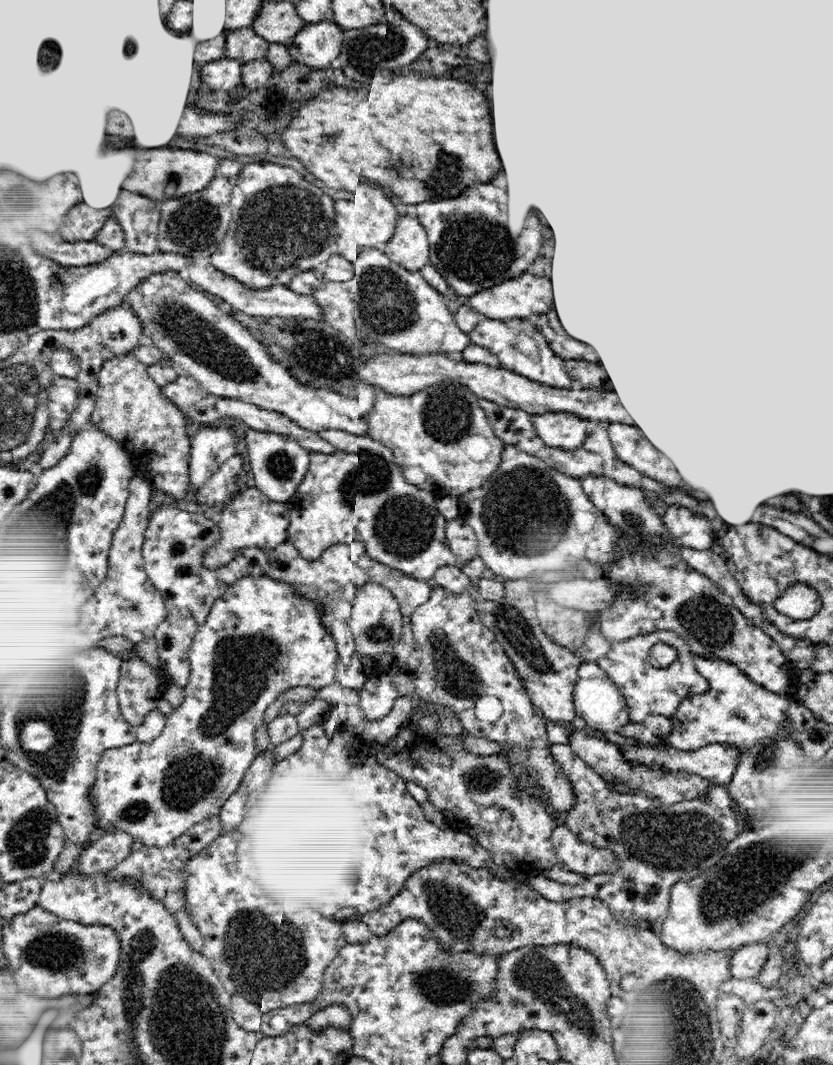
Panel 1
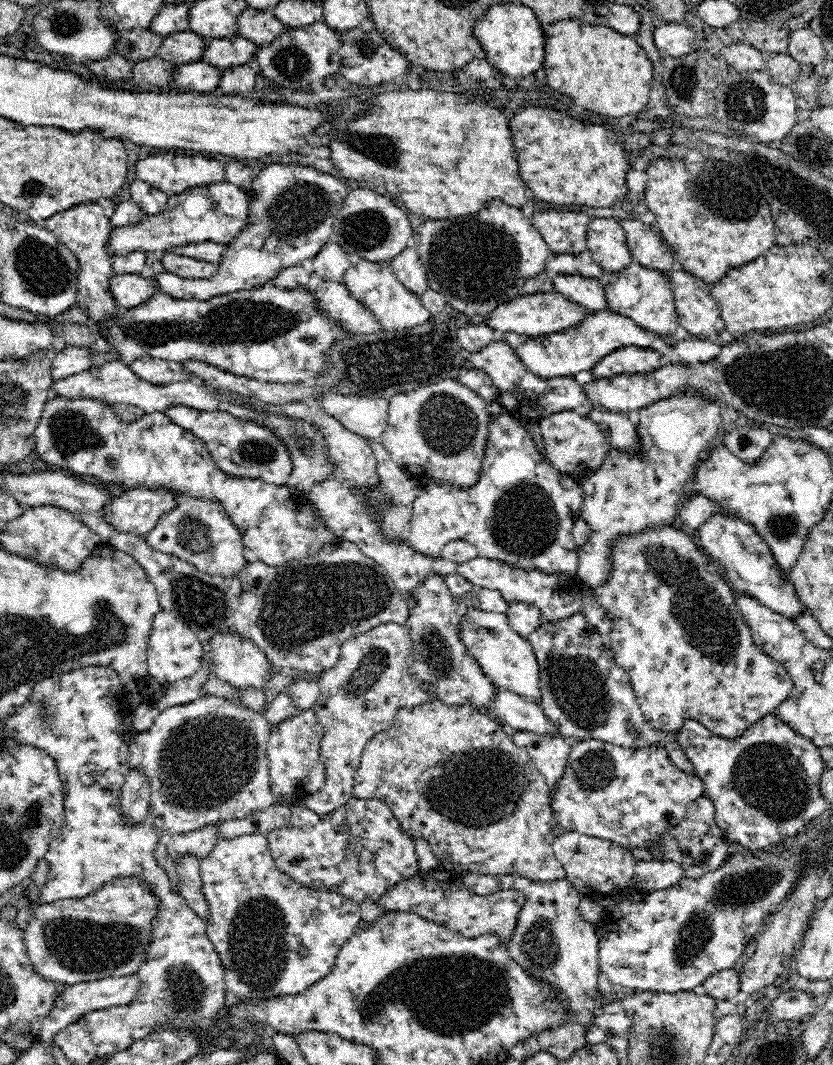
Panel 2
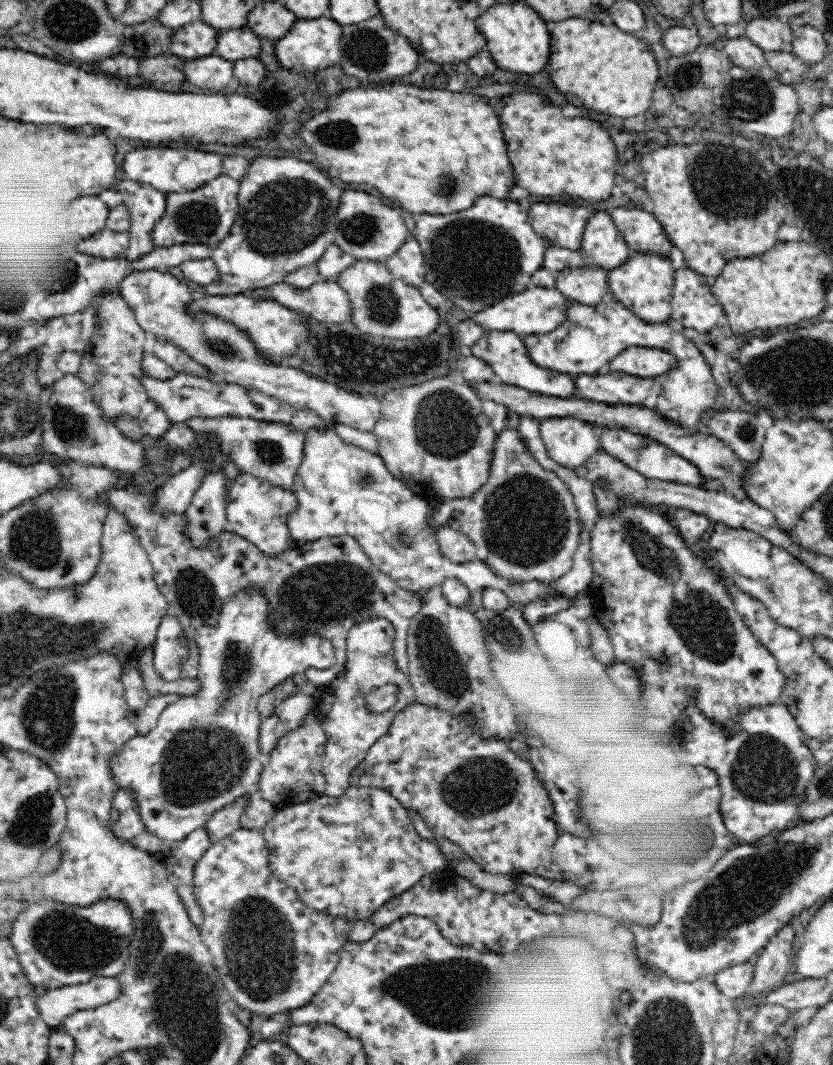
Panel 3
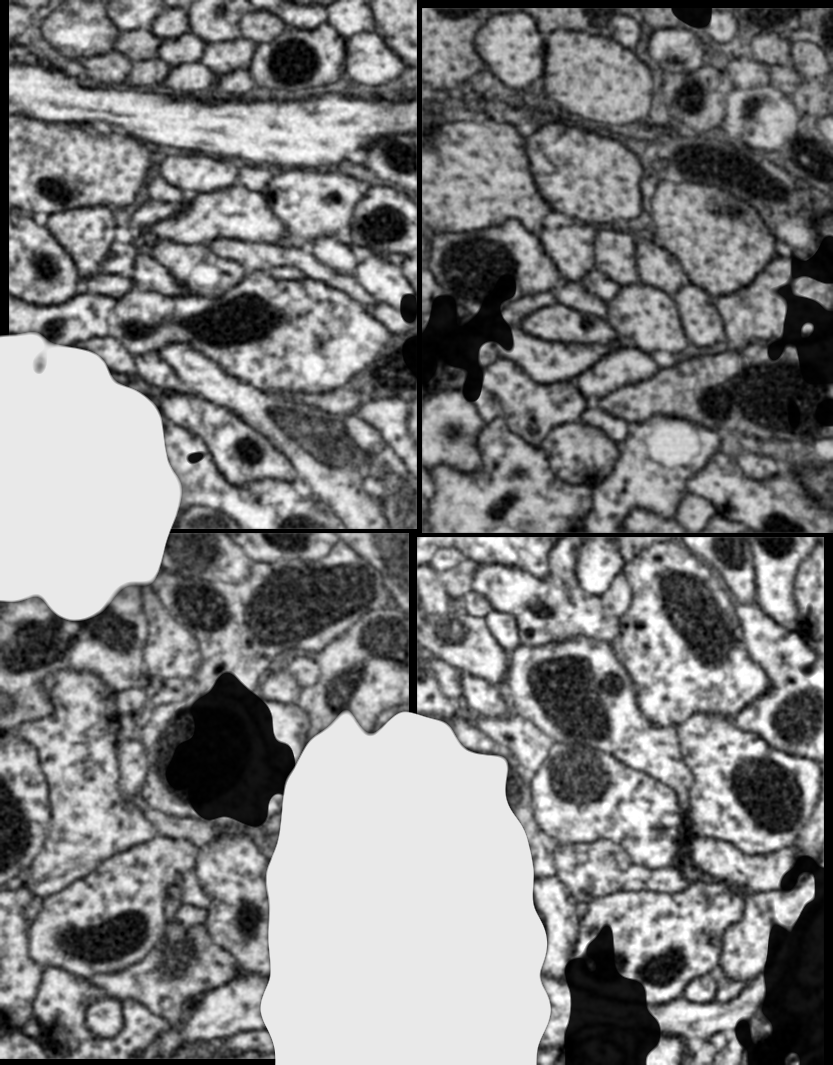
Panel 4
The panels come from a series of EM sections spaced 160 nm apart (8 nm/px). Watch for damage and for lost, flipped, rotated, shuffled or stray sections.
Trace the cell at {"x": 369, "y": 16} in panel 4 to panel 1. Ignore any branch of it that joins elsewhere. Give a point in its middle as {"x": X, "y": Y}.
{"x": 355, "y": 6}

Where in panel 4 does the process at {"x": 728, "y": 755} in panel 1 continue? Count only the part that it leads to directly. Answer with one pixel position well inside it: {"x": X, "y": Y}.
{"x": 581, "y": 794}

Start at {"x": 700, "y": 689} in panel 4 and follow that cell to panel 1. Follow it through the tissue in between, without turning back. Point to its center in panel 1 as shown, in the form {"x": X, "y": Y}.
{"x": 655, "y": 591}

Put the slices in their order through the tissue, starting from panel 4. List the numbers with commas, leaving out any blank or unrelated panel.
4, 2, 3, 1

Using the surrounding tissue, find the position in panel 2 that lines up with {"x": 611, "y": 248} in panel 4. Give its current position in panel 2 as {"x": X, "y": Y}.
{"x": 606, "y": 240}

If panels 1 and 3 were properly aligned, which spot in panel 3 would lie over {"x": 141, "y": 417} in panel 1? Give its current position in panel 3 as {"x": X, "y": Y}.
{"x": 142, "y": 408}

